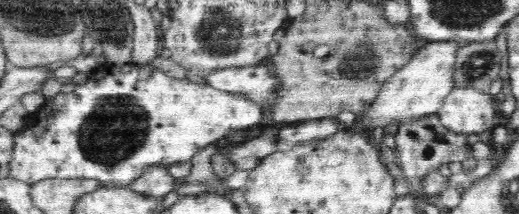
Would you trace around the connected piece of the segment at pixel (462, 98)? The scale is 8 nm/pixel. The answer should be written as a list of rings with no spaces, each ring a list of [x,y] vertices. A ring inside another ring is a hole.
[[[454,87],[437,115],[445,128],[457,134],[477,134],[496,126],[496,105],[497,101],[489,93],[473,87]]]

